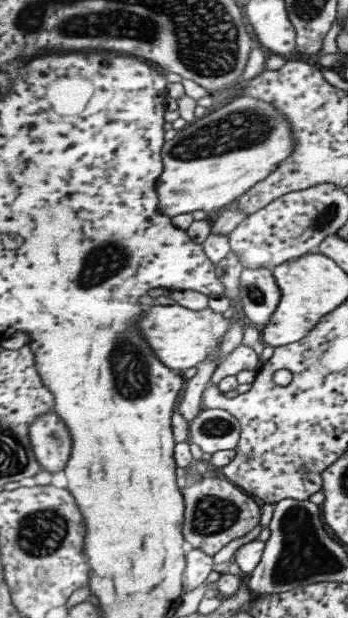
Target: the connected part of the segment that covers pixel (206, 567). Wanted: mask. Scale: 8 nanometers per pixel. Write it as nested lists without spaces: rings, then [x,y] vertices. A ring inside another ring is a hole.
[[[189,547],[184,550],[184,569],[183,577],[181,579],[181,584],[183,588],[183,593],[188,593],[196,587],[203,585],[208,577],[208,573],[212,571],[212,556],[206,555],[200,549],[194,549],[194,547]]]

